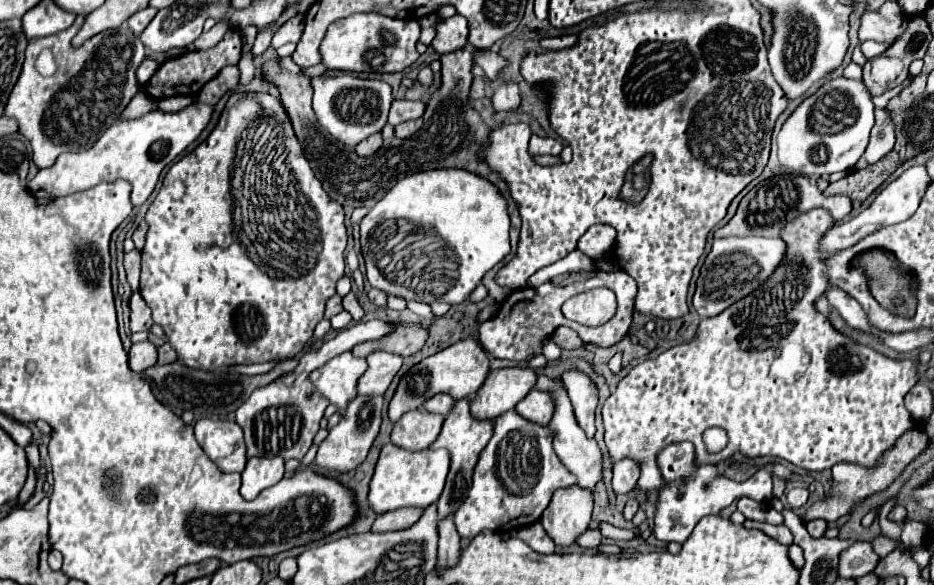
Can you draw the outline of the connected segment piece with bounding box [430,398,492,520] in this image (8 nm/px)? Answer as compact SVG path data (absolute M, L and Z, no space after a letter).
M466 398L458 400L454 404L454 408L450 410L450 416L446 416L438 440L430 446L430 448L444 448L444 450L450 452L450 472L448 472L448 478L446 478L444 492L442 492L442 496L438 500L438 520L444 520L446 516L452 516L460 508L460 504L466 500L468 490L470 490L470 480L472 480L474 466L478 462L480 452L490 442L490 436L492 436L492 422L474 420L470 416L470 410L468 410L468 400Z

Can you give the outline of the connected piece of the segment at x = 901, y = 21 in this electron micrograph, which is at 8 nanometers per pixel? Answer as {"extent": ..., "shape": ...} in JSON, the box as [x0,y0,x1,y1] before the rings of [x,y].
{"extent":[858,4,908,44],"shape":[[[896,4],[896,10],[888,16],[882,16],[880,12],[866,12],[862,16],[862,24],[858,30],[860,40],[876,40],[884,44],[894,44],[906,30],[908,20],[904,18],[902,10]]]}

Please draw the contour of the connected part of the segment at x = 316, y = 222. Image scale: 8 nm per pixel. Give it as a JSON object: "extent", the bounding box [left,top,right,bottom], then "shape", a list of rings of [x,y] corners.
{"extent":[140,92,346,370],"shape":[[[234,92],[220,114],[218,124],[210,136],[182,160],[170,166],[164,176],[162,188],[146,212],[148,234],[142,250],[140,294],[152,310],[154,324],[162,326],[178,360],[190,368],[216,370],[230,364],[256,364],[256,362],[282,362],[298,356],[306,342],[312,338],[316,324],[324,318],[324,308],[330,296],[336,294],[336,282],[344,276],[344,250],[346,250],[346,226],[344,206],[326,196],[322,182],[314,176],[302,146],[294,134],[290,116],[280,102],[280,96],[266,92]]]}

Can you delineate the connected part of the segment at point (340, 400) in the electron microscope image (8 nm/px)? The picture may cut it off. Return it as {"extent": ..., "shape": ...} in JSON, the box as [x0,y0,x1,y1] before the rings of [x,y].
{"extent":[308,352,366,430],"shape":[[[344,352],[310,372],[308,380],[314,384],[314,388],[338,408],[338,412],[328,419],[328,430],[338,424],[348,402],[356,396],[356,382],[364,370],[366,360],[358,360],[352,356],[352,352]]]}

